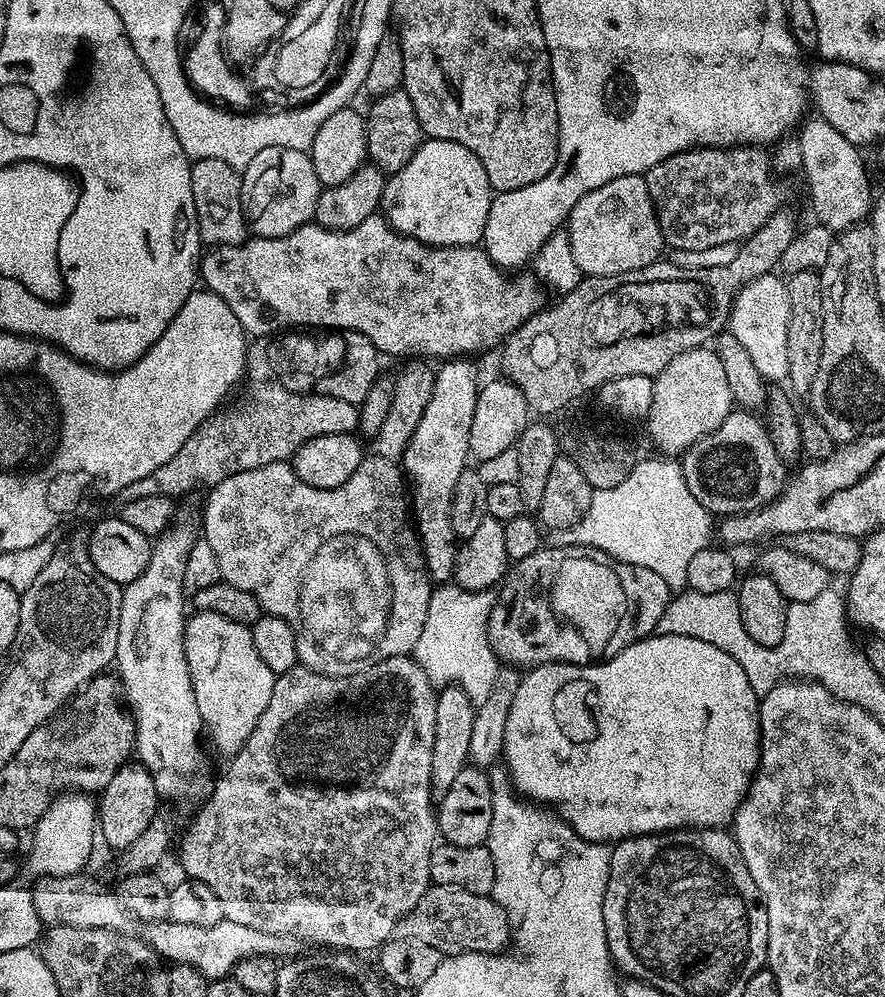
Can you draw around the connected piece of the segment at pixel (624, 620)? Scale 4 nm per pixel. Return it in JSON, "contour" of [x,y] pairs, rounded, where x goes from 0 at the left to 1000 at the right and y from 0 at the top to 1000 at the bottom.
{"contour":[[[634,546],[611,548],[599,560],[582,563],[559,595],[551,625],[560,661],[588,672],[600,672],[609,666],[671,666],[738,637],[757,601],[753,584],[739,572],[720,566],[708,567],[707,572],[701,572],[705,574],[696,576],[686,563],[676,561],[654,546]]]}

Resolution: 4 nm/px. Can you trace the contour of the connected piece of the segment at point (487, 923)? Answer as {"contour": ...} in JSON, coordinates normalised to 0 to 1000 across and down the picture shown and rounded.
{"contour":[[[488,887],[472,901],[472,909],[452,922],[446,938],[453,943],[472,945],[477,949],[490,949],[503,960],[521,959],[528,955],[555,955],[565,957],[576,947],[576,928],[572,917],[555,898],[531,897],[531,893],[518,893],[513,889]]]}

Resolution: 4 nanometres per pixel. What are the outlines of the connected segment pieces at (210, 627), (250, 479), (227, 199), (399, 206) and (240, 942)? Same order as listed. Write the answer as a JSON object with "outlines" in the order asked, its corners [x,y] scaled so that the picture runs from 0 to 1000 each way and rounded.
{"outlines":[[[[221,612],[218,618],[216,615],[208,627],[208,651],[229,729],[234,737],[235,734],[240,737],[245,752],[261,760],[287,736],[287,728],[292,728],[296,714],[305,705],[305,696],[310,696],[313,678],[292,660],[284,629],[251,616],[234,612]]],[[[428,455],[412,456],[405,471],[400,471],[400,475],[395,475],[395,479],[391,479],[386,487],[373,491],[346,487],[346,483],[341,483],[341,479],[332,475],[329,464],[322,463],[264,475],[243,485],[236,493],[240,494],[231,506],[228,540],[235,545],[237,552],[242,552],[242,560],[246,560],[250,583],[269,588],[269,592],[278,592],[287,596],[287,600],[292,600],[295,611],[302,617],[313,618],[325,625],[334,637],[337,663],[342,669],[369,678],[394,678],[407,673],[417,664],[435,662],[442,658],[460,658],[469,651],[472,636],[477,636],[484,619],[486,596],[490,586],[485,579],[484,570],[479,567],[479,552],[473,537],[463,525],[463,502],[459,496],[459,477],[449,462],[437,461]]],[[[246,158],[217,160],[216,165],[215,187],[219,191],[219,211],[226,241],[235,247],[276,244],[282,234],[273,211],[272,174],[255,162],[246,162]]],[[[480,139],[475,149],[454,166],[454,171],[442,174],[434,182],[432,213],[447,232],[479,245],[489,245],[493,249],[527,249],[538,247],[546,242],[547,229],[551,226],[554,203],[558,194],[545,162],[527,146],[518,142]]],[[[253,922],[242,929],[210,929],[195,923],[177,923],[162,928],[160,942],[176,955],[176,958],[194,967],[219,969],[236,984],[261,980],[264,969],[273,961],[306,959],[325,961],[336,954],[336,944],[319,937],[301,937],[301,933],[286,933],[269,925]]]]}

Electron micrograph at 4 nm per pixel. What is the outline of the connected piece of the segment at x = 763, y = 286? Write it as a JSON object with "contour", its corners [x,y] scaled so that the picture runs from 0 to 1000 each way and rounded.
{"contour":[[[869,275],[861,279],[852,279],[832,297],[832,302],[827,305],[827,316],[825,318],[825,332],[834,343],[838,343],[840,349],[847,355],[847,360],[852,362],[852,367],[856,367],[856,375],[861,375],[864,382],[890,380],[890,368],[893,359],[888,355],[888,339],[893,331],[893,295],[890,286],[885,280],[880,281],[880,276]]]}

